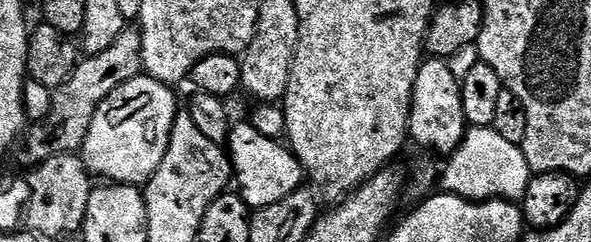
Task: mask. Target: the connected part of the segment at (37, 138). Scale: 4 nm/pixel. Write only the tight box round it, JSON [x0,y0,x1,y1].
[20,28,142,168]

